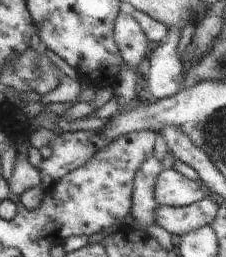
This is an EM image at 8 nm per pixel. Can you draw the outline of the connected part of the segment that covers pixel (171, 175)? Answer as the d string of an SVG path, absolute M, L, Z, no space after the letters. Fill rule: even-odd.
M168 168L162 170L156 176L156 186L154 186L154 200L160 206L170 206L170 208L184 208L190 204L196 204L206 198L206 192L200 190L200 186L194 180L184 178L176 170Z

